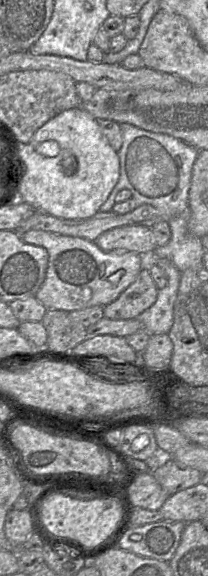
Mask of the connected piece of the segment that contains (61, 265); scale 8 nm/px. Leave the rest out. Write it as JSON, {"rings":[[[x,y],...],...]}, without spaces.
{"rings":[[[42,230],[19,233],[25,243],[41,246],[48,252],[45,280],[35,295],[47,310],[71,312],[96,305],[104,307],[116,300],[141,271],[141,255],[136,252],[105,252],[87,239]]]}

